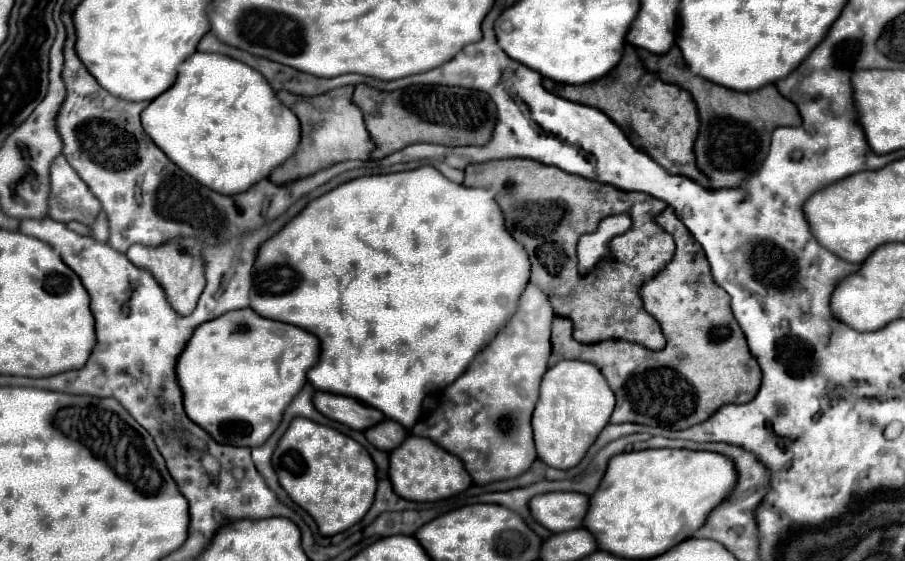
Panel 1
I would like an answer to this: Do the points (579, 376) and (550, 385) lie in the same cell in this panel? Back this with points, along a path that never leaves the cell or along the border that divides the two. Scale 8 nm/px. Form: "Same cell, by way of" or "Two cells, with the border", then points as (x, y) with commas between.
Same cell, by way of (547, 378)

